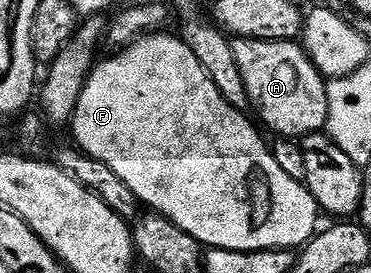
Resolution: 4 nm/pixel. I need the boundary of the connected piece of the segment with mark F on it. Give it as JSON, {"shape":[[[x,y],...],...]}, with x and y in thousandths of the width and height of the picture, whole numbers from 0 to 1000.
{"shape":[[[404,117],[372,147],[361,147],[326,187],[310,190],[305,198],[310,209],[296,212],[278,238],[275,227],[256,234],[253,264],[232,293],[232,315],[216,348],[216,377],[199,410],[194,476],[199,473],[199,502],[210,513],[208,542],[237,564],[240,575],[270,582],[270,597],[280,597],[302,626],[313,626],[313,641],[323,641],[323,656],[334,656],[334,670],[345,670],[345,685],[356,685],[375,740],[396,769],[431,780],[464,817],[474,817],[474,832],[507,846],[507,861],[526,868],[536,897],[547,905],[687,927],[714,912],[792,919],[822,901],[860,835],[863,769],[852,729],[827,700],[817,667],[776,656],[776,641],[765,641],[765,623],[744,601],[722,516],[717,531],[714,509],[695,491],[698,462],[682,440],[674,447],[660,429],[666,418],[655,403],[639,399],[606,370],[604,348],[593,348],[593,333],[582,333],[582,304],[571,304],[561,260],[550,260],[539,216],[528,216],[528,201],[518,201],[518,187],[501,168],[488,132],[469,125],[466,136],[453,117]]]}

